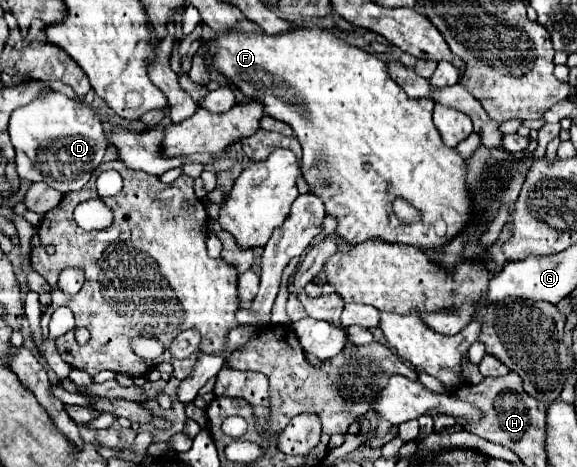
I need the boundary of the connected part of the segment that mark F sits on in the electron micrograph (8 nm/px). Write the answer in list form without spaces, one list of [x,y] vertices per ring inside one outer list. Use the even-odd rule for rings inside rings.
[[[316,25],[310,27],[294,27],[290,31],[282,31],[278,35],[266,35],[266,33],[220,33],[216,35],[212,41],[212,45],[216,45],[216,51],[210,59],[210,69],[216,69],[218,73],[222,73],[224,77],[228,77],[248,99],[254,101],[262,101],[264,113],[288,123],[294,129],[294,135],[298,137],[302,149],[304,149],[304,157],[302,157],[302,167],[304,167],[304,179],[310,185],[310,191],[314,195],[318,195],[324,205],[326,205],[326,213],[334,215],[338,219],[338,229],[336,235],[344,237],[348,243],[362,243],[370,237],[378,237],[390,243],[404,243],[404,245],[414,245],[418,249],[436,249],[438,245],[444,245],[444,241],[450,241],[456,233],[466,230],[468,225],[472,225],[472,207],[470,207],[470,199],[468,199],[468,191],[466,191],[466,169],[464,169],[464,159],[458,155],[456,149],[450,149],[442,143],[440,133],[436,131],[434,123],[432,123],[432,109],[434,109],[434,101],[432,99],[410,99],[404,89],[390,77],[388,71],[388,63],[378,59],[378,55],[374,53],[366,53],[360,47],[348,45],[344,39],[340,39],[332,29],[322,29]],[[396,197],[404,197],[406,201],[410,201],[420,213],[422,219],[418,223],[402,223],[396,219],[394,211],[392,211],[392,201]]]

